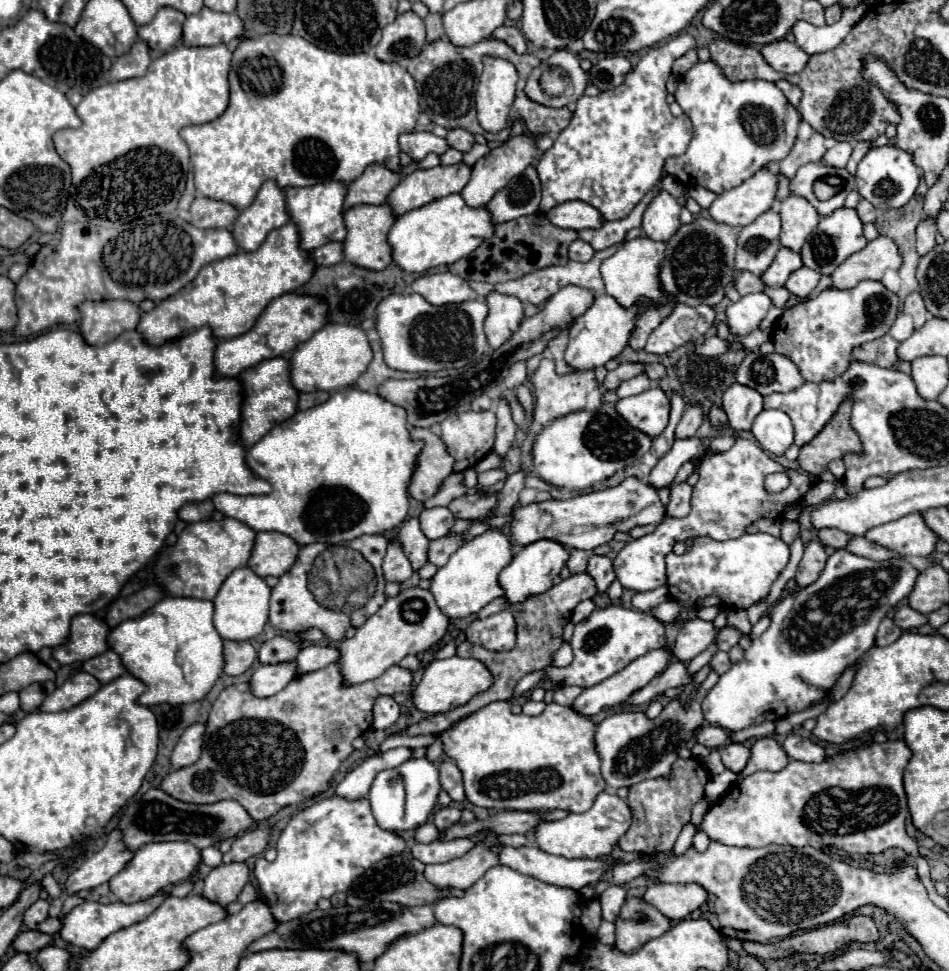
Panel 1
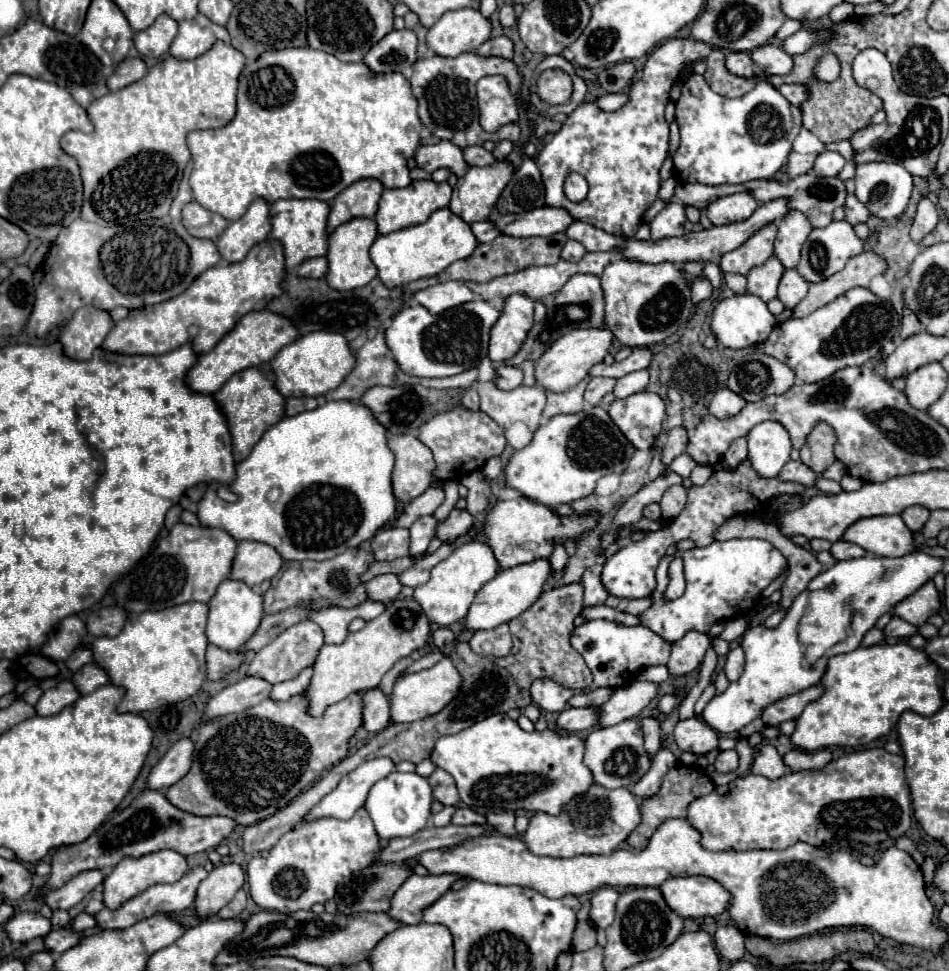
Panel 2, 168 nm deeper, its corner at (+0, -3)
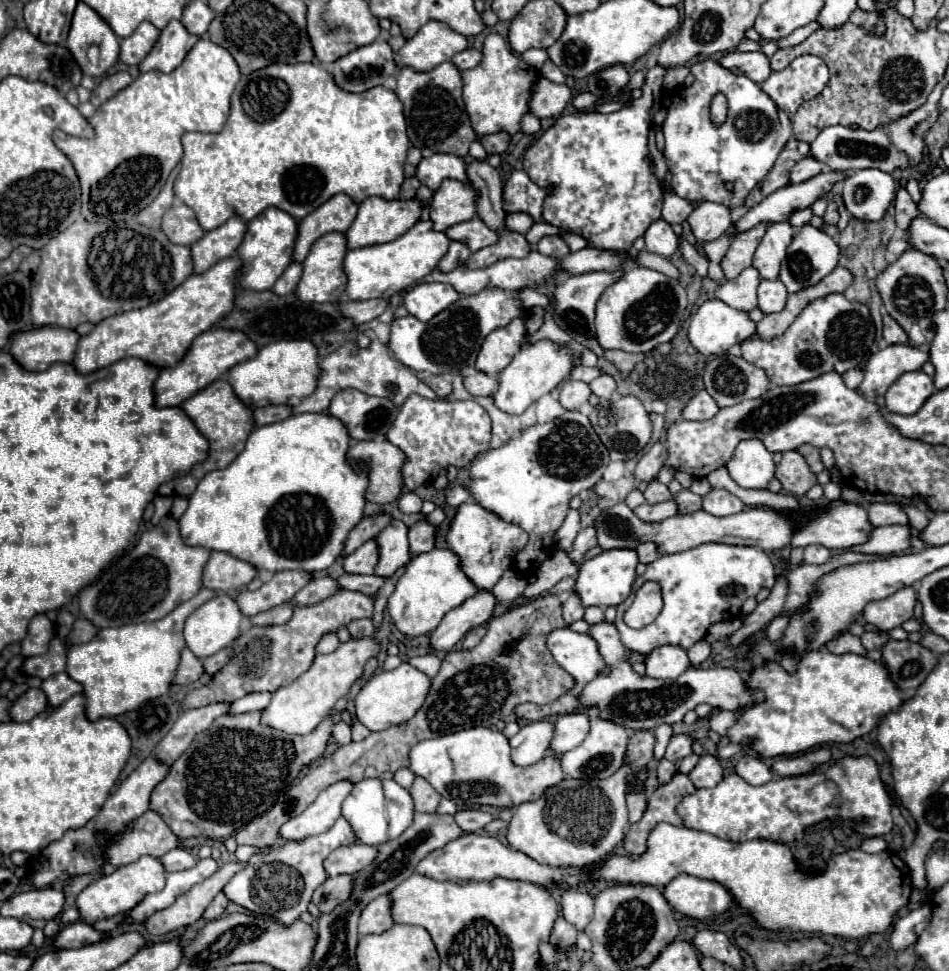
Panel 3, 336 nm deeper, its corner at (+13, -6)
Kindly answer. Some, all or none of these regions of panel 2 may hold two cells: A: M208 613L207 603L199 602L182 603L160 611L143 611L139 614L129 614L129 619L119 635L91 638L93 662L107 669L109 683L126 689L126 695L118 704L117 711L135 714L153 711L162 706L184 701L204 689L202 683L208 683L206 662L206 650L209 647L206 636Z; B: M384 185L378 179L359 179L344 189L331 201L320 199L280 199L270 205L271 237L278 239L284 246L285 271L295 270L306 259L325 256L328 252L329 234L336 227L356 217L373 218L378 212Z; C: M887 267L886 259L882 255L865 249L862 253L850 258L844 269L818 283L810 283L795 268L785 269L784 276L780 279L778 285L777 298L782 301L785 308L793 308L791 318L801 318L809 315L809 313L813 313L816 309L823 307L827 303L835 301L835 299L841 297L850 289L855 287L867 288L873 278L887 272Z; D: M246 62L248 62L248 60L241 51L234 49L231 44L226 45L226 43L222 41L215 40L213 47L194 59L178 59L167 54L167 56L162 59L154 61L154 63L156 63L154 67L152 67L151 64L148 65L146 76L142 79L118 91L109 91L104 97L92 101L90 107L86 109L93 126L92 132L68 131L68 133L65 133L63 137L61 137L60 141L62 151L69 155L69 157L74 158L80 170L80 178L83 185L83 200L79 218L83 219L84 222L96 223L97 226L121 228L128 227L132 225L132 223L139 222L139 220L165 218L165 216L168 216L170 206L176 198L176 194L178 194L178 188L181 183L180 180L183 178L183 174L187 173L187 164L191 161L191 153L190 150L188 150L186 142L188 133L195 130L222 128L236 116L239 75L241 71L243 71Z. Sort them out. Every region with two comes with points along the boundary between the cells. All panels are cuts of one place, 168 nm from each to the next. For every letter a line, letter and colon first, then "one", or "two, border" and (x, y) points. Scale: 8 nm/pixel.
A: one
B: two, border (330, 203), (326, 223), (326, 230), (329, 233)
C: two, border (811, 283), (805, 295), (793, 308)
D: one

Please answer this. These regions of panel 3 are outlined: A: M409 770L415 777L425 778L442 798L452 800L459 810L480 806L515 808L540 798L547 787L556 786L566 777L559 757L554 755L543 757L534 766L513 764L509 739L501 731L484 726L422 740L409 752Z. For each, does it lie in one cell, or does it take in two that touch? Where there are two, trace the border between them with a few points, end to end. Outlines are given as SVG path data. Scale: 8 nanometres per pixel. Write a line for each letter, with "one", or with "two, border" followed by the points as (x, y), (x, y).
A: one

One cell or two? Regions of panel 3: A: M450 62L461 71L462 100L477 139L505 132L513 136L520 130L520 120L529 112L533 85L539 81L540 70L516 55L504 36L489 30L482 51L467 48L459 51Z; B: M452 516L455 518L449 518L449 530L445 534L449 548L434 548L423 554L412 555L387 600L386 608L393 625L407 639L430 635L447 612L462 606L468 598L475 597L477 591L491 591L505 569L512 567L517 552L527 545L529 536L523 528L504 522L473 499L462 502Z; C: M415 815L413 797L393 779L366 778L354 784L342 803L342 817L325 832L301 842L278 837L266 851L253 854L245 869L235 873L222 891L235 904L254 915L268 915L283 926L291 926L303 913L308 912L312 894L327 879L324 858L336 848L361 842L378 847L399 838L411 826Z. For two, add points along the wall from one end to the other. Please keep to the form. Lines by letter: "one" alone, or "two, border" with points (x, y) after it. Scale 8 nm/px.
A: two, border (482, 51), (482, 57), (476, 65), (461, 71)
B: two, border (448, 549), (454, 554), (463, 574), (478, 590)
C: two, border (341, 817), (348, 823), (357, 841)

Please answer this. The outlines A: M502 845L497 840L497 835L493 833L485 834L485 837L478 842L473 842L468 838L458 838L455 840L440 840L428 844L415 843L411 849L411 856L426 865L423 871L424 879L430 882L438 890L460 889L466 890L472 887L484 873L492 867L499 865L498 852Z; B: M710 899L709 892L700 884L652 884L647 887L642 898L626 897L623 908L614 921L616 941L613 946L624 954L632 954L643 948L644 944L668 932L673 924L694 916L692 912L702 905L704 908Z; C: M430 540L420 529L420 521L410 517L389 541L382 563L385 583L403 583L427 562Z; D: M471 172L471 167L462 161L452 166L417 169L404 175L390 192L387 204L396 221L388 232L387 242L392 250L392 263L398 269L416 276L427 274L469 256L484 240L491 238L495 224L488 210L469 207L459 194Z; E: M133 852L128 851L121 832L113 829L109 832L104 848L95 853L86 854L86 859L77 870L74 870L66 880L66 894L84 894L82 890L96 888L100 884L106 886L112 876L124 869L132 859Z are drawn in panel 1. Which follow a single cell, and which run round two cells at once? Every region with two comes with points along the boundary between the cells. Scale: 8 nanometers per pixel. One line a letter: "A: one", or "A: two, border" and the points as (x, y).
A: two, border (477, 842), (459, 857), (442, 863), (429, 863), (426, 865)
B: two, border (642, 897), (658, 909), (674, 923)
C: two, border (392, 539), (399, 544), (414, 570)
D: two, border (458, 193), (450, 193), (438, 197), (396, 218)
E: one

